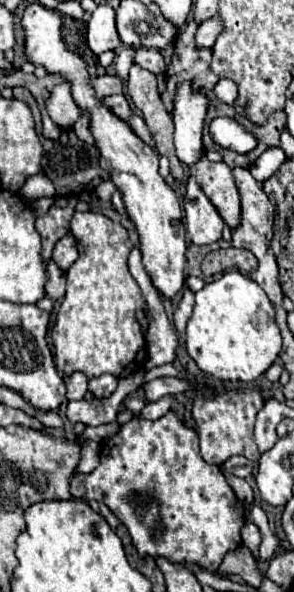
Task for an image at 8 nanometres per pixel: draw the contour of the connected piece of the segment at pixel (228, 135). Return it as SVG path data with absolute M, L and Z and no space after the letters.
M214 118L210 122L210 136L218 146L236 150L240 154L254 150L258 144L256 138L232 118Z

